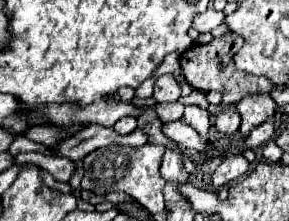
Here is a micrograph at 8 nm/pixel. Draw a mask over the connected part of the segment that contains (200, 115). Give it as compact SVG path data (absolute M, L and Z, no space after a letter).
M187 104L187 106L185 106L183 120L185 120L189 126L193 126L193 128L201 134L203 140L209 140L209 132L211 132L213 124L211 124L211 114L209 114L207 108L201 108L201 106L197 106L197 104Z

